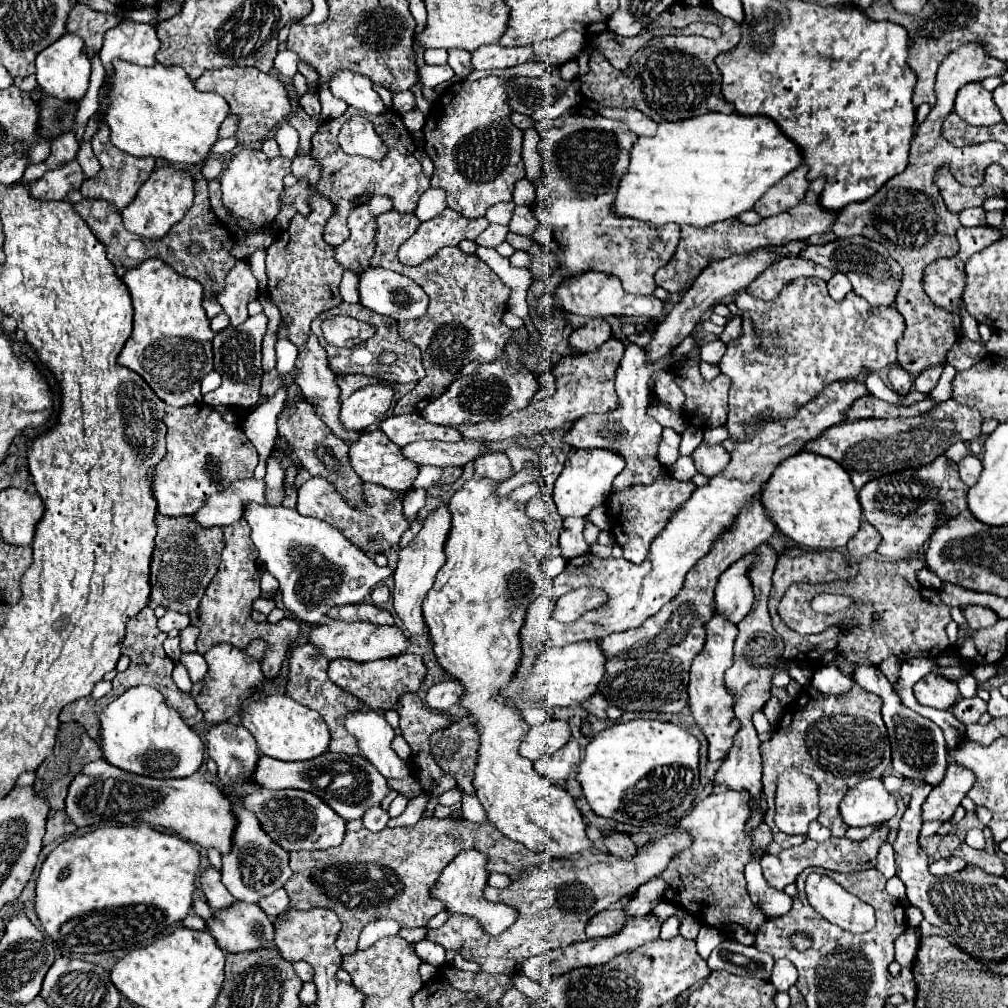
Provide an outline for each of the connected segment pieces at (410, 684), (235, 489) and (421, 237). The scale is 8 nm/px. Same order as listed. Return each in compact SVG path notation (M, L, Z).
M404 653L398 657L380 659L380 661L372 661L372 663L356 663L356 661L346 661L346 659L336 659L328 667L328 677L344 691L358 697L372 711L384 713L384 711L396 709L398 701L404 693L416 693L420 689L420 685L426 679L426 665L422 663L420 655L412 655L412 653Z
M242 479L234 481L226 491L212 495L204 507L194 515L194 521L198 521L204 527L224 527L232 525L242 519L244 505L258 503L268 505L266 501L266 483L264 479Z
M446 209L442 215L420 223L418 231L398 249L398 259L404 265L420 265L428 261L428 257L434 257L442 247L478 237L488 225L490 223L484 217L466 219L464 215Z

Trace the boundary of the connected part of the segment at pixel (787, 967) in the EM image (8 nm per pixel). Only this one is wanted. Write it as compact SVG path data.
M778 959L774 965L774 973L772 973L770 981L778 991L788 991L796 983L796 977L798 977L796 967L786 959Z

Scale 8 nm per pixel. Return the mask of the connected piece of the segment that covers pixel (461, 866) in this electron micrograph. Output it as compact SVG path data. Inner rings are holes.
M464 849L458 853L456 859L452 859L446 869L442 871L440 879L436 881L436 885L432 887L432 895L438 897L440 901L446 903L446 911L450 913L464 913L464 915L470 915L470 917L476 917L482 927L490 933L490 935L500 935L504 929L508 929L512 923L488 923L492 919L484 919L482 917L482 909L476 909L476 899L482 899L482 891L484 887L488 885L488 857L484 857L484 853L476 851L476 849Z

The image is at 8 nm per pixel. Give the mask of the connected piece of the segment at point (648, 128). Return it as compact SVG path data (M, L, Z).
M598 107L598 113L614 119L614 121L622 121L624 125L628 125L628 129L632 129L638 137L646 135L652 137L658 129L658 123L652 121L648 115L636 111L636 109L608 109L608 107Z

